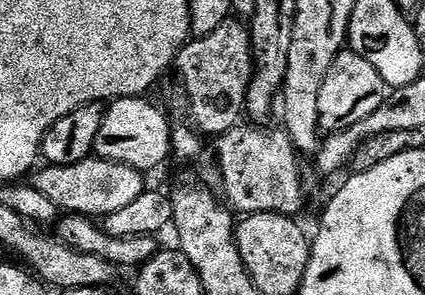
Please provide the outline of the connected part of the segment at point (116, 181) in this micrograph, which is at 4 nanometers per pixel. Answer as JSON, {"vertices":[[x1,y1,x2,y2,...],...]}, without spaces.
{"vertices":[[92,157,77,161,77,165,40,166,30,176,29,182,39,192,45,193,45,197,49,197,49,201,53,201,53,205,57,205,60,212,102,217,130,205,136,197,141,197,145,189,143,179,144,172,129,165]]}

